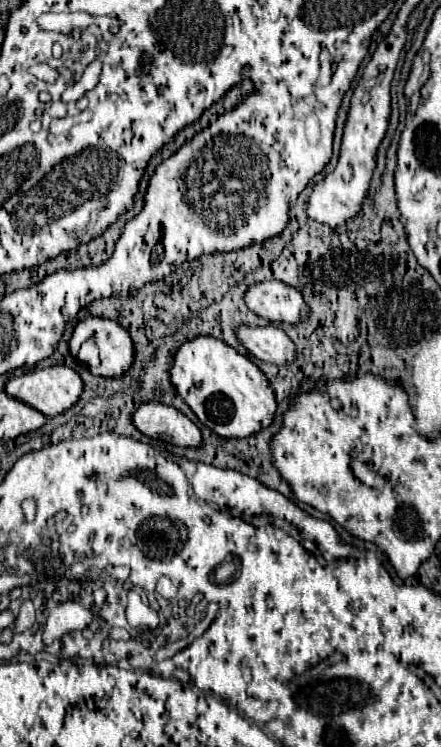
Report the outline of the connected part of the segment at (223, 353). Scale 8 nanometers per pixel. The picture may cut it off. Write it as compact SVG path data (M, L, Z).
M211 336L185 342L173 356L171 380L197 418L225 438L247 438L273 422L277 400L267 376L247 356Z

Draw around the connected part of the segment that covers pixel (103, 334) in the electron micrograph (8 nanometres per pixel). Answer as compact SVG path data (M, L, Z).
M95 316L81 320L75 326L69 342L71 356L77 356L81 344L89 338L95 340L101 356L101 366L93 368L95 376L117 378L131 370L135 360L135 346L129 332L121 324L105 318L95 318Z

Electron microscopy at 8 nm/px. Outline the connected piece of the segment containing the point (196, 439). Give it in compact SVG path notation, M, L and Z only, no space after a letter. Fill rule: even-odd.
M141 404L141 408L133 414L133 422L153 440L163 440L185 448L199 448L203 442L197 424L173 406Z

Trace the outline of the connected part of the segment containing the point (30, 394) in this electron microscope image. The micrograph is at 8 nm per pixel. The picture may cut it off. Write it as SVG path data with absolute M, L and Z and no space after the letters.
M49 366L43 370L33 370L21 376L15 376L11 382L7 382L5 392L13 398L19 398L21 402L33 406L35 410L43 412L47 418L53 418L65 410L69 410L79 396L83 394L83 378L69 366Z

